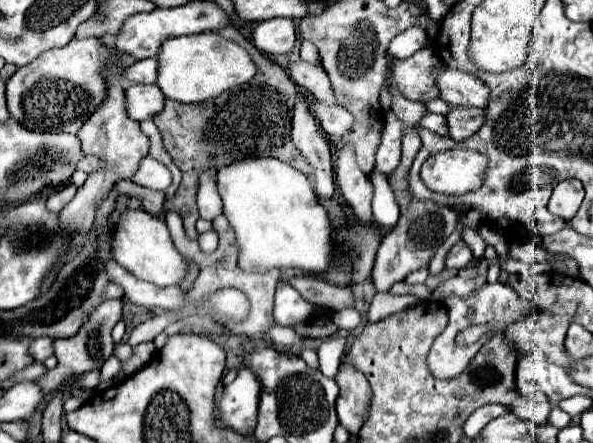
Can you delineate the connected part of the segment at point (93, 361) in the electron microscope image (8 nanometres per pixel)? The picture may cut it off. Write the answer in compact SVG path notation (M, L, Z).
M108 299L104 303L100 303L100 307L94 311L94 315L90 315L90 319L80 327L80 331L74 337L66 337L66 339L56 339L54 341L54 349L56 349L56 359L58 365L50 371L46 371L42 375L42 379L34 381L36 385L40 385L42 393L48 395L52 391L56 391L62 381L70 375L76 373L86 373L86 371L100 371L102 365L106 363L108 357L112 357L112 349L114 349L114 341L112 341L112 327L122 319L122 299Z

